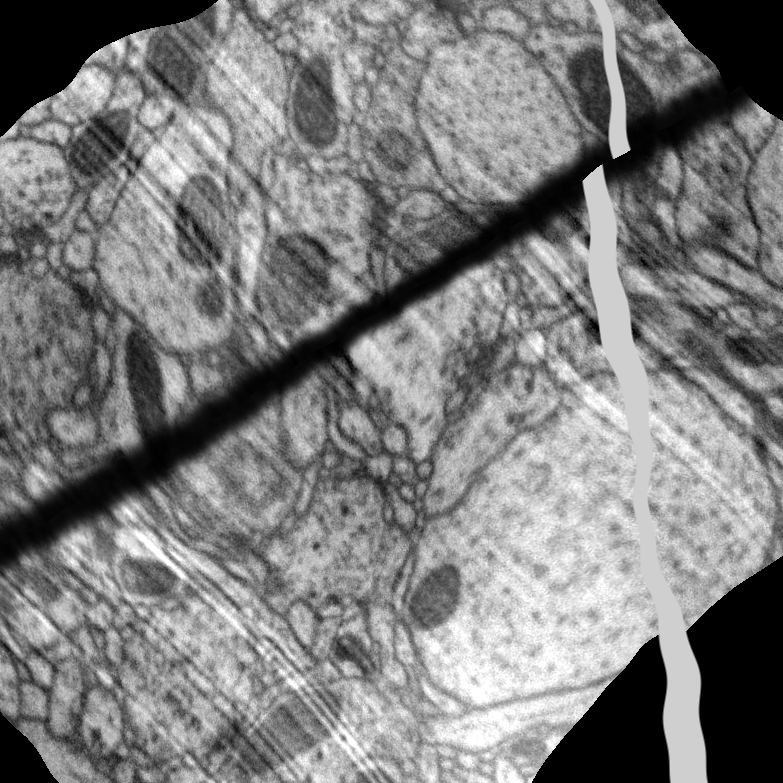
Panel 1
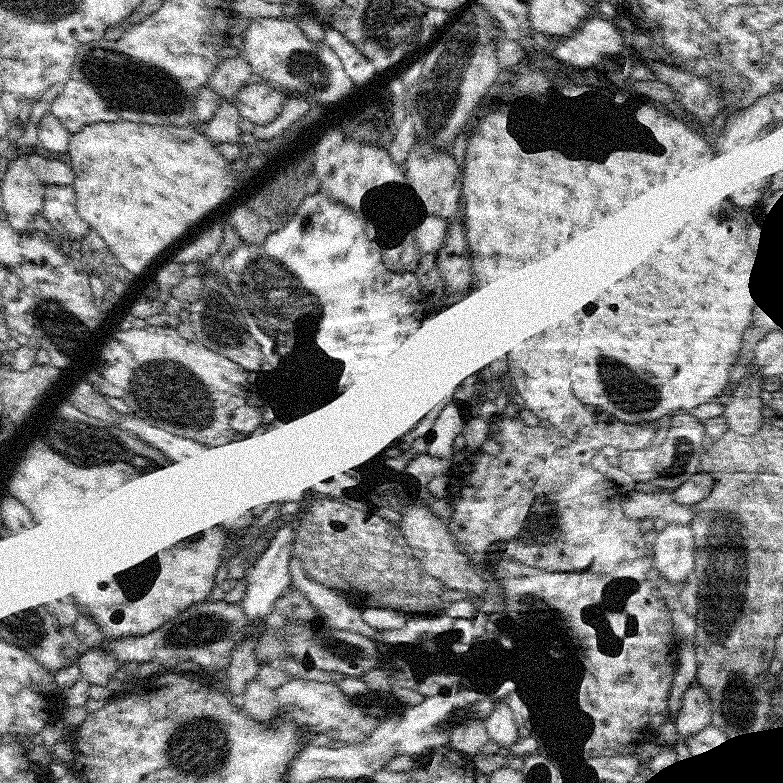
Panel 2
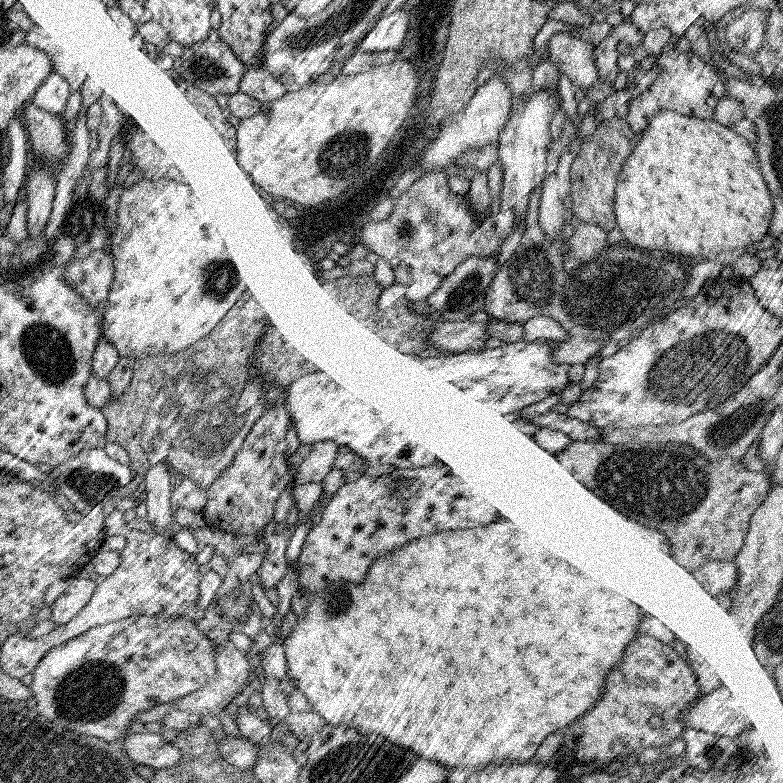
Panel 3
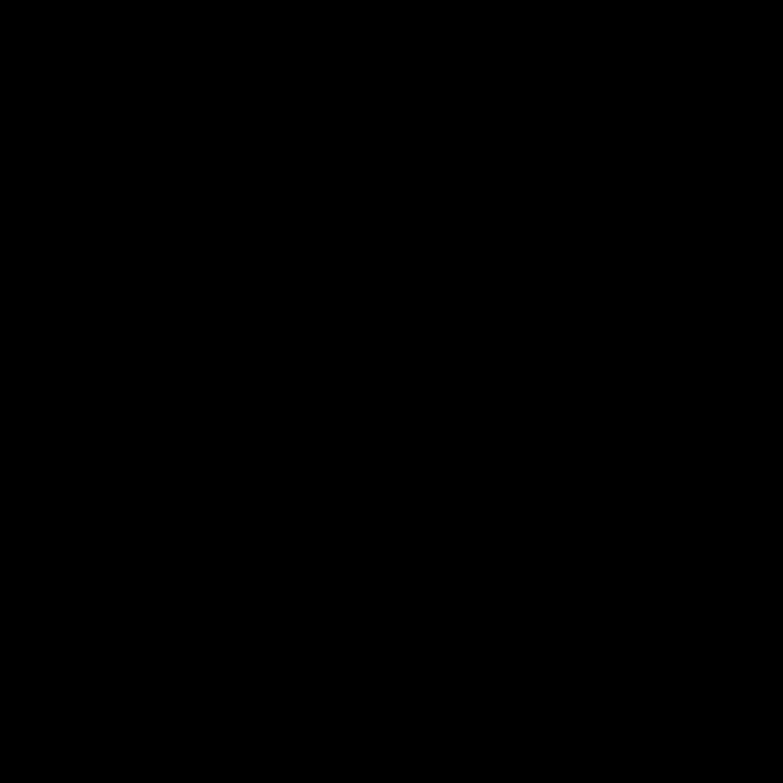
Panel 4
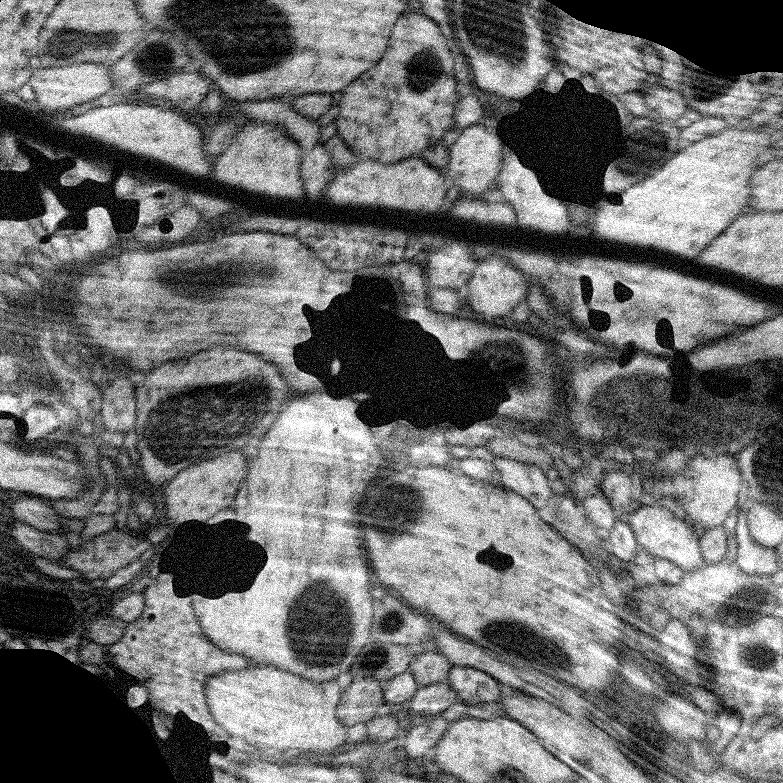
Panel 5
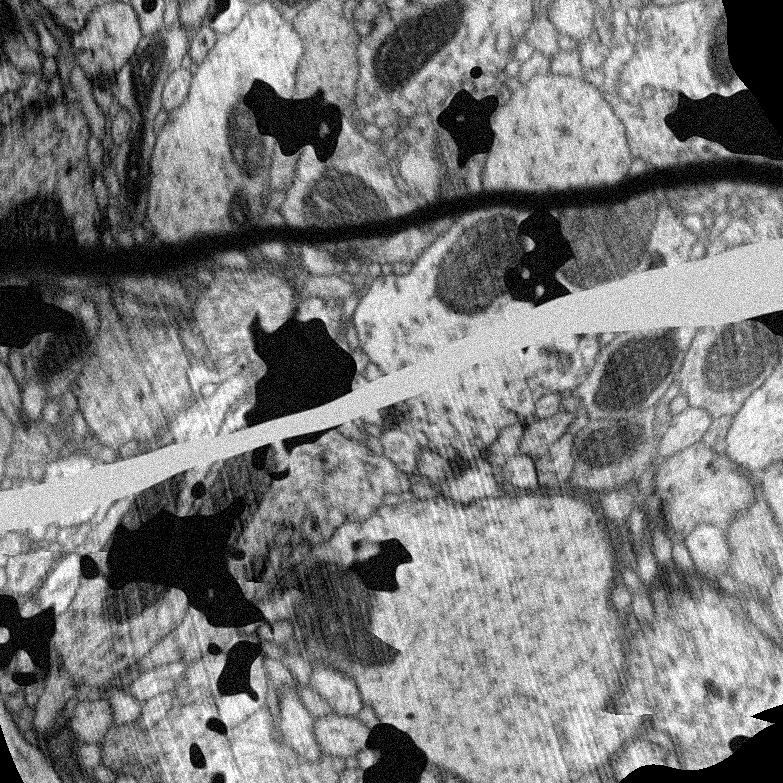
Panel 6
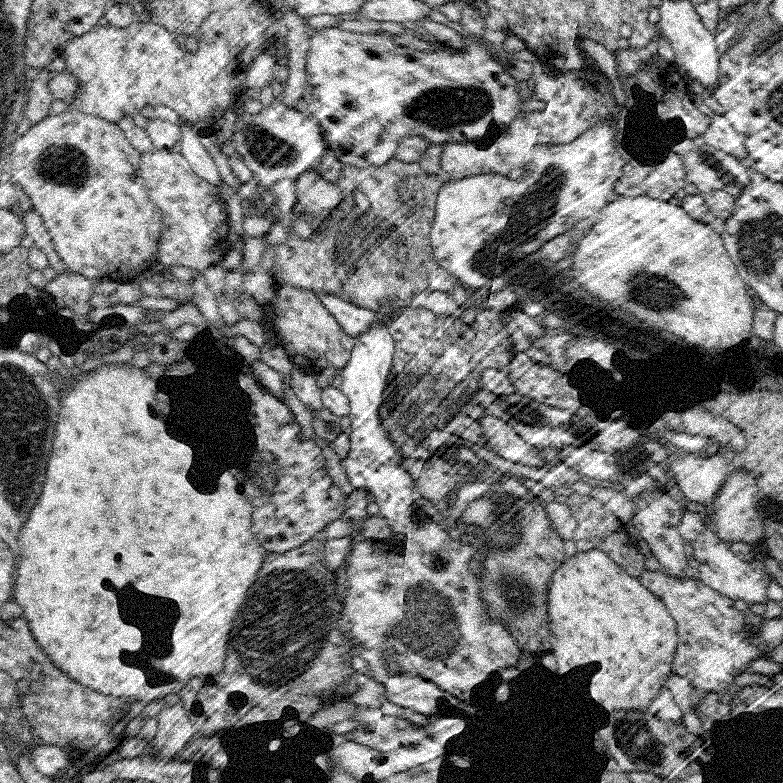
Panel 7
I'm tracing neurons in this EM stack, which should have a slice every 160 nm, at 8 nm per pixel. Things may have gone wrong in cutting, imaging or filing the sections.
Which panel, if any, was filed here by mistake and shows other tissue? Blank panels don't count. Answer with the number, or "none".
5

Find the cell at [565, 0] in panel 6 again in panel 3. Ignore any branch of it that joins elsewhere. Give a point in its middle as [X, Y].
[576, 58]

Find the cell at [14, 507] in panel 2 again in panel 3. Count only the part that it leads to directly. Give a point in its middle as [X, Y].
[261, 86]

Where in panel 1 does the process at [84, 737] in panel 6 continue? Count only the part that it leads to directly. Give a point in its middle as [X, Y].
[182, 781]

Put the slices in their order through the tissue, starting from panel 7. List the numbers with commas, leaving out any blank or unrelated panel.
7, 3, 1, 2, 6

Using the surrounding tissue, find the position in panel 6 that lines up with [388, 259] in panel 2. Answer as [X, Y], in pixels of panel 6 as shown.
[512, 418]

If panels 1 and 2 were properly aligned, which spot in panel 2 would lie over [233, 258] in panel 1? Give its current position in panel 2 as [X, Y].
[131, 439]

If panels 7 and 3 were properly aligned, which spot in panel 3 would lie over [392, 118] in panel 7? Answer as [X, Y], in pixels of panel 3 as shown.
[67, 410]

